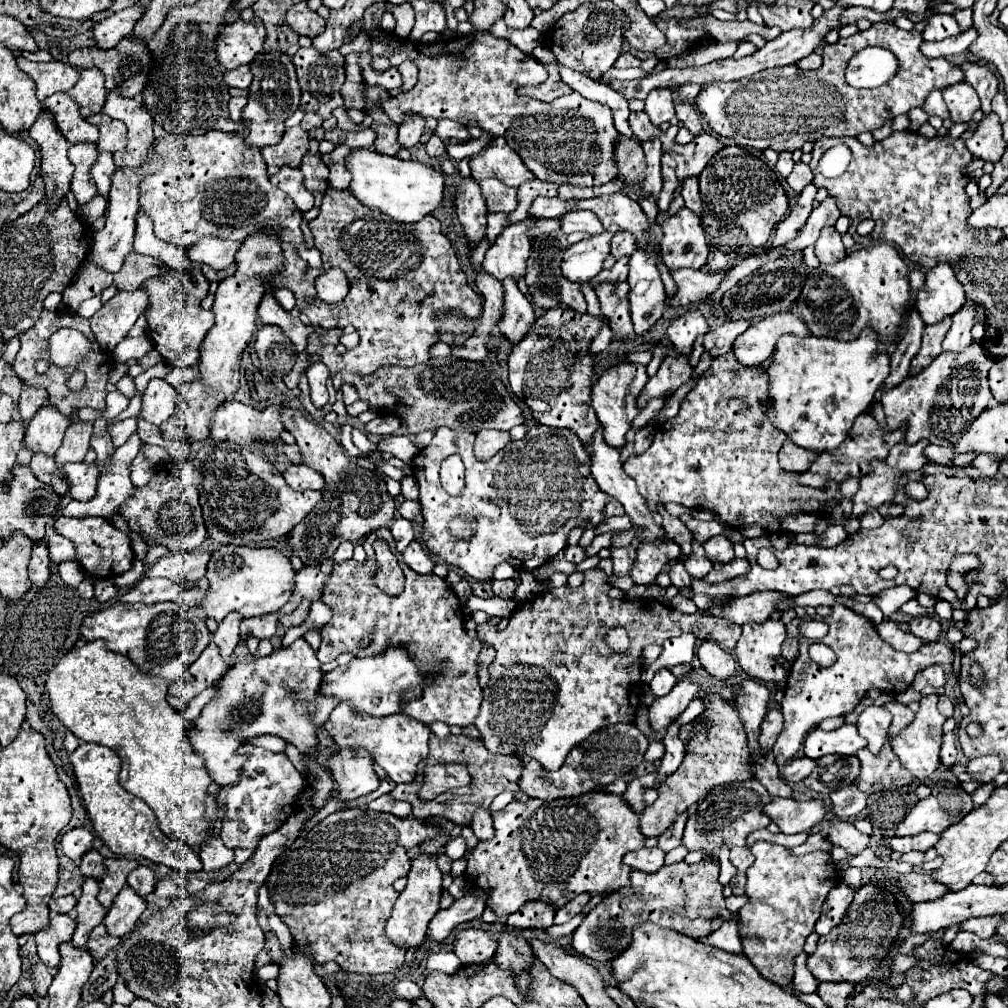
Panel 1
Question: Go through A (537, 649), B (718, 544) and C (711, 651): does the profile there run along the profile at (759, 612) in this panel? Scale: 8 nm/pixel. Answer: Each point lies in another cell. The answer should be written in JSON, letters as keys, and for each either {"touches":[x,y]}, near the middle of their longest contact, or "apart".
{"A":{"touches":[727,619]},"B":"apart","C":"apart"}

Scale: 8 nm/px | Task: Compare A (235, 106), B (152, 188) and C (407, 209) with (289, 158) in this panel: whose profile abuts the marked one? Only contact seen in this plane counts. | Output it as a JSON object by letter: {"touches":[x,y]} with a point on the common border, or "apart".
{"A":"apart","B":{"touches":[264,161]},"C":"apart"}

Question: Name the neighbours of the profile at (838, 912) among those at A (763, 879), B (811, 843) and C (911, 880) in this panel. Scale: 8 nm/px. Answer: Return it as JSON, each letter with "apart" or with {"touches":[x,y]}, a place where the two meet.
{"A":{"touches":[823,903]},"B":"apart","C":"apart"}

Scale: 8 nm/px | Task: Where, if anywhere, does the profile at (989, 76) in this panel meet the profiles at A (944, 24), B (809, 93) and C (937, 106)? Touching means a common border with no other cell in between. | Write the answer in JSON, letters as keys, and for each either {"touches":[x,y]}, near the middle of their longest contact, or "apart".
{"A":"apart","B":{"touches":[962,71]},"C":"apart"}

